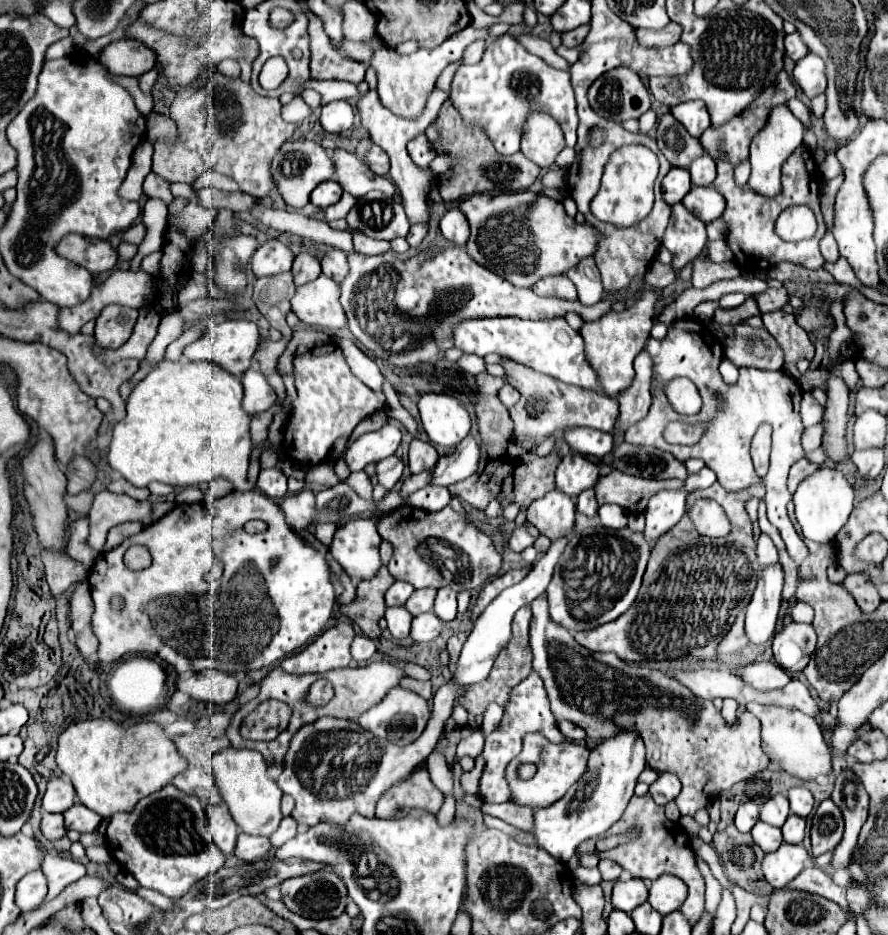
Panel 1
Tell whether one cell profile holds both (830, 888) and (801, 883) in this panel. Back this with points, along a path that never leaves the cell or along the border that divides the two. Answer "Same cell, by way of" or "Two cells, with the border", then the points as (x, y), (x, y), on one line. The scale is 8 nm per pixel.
Same cell, by way of (807, 884)

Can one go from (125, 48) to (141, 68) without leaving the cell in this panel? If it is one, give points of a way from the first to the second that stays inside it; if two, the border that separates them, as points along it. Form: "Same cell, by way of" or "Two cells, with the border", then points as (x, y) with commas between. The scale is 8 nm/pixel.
Same cell, by way of (131, 58)

